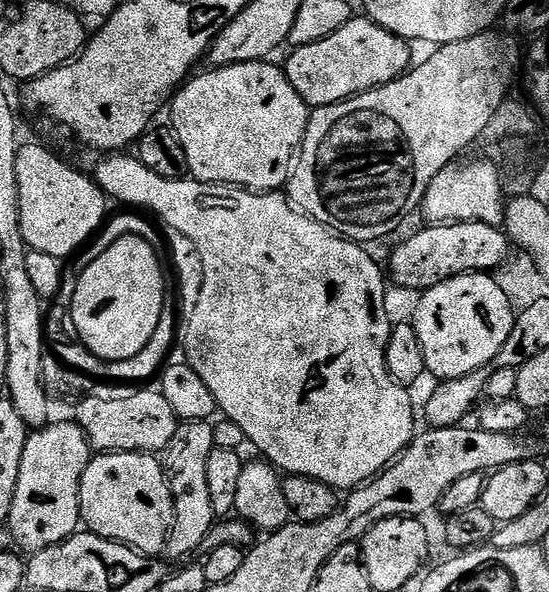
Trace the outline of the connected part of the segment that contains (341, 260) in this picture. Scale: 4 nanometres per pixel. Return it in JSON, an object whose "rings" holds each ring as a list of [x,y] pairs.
{"rings":[[[117,151],[112,155],[102,156],[102,161],[97,165],[95,180],[106,198],[113,200],[114,197],[115,200],[122,201],[125,207],[136,207],[141,211],[150,209],[165,224],[163,231],[168,246],[171,245],[173,257],[177,260],[177,269],[181,272],[181,297],[185,300],[185,306],[181,305],[179,309],[179,328],[176,330],[172,364],[192,367],[195,375],[199,375],[199,379],[207,383],[211,395],[215,395],[215,403],[224,420],[239,423],[246,442],[250,446],[253,444],[261,452],[258,454],[282,474],[319,479],[338,491],[352,491],[358,485],[373,480],[381,470],[392,465],[393,460],[412,443],[415,436],[413,401],[409,398],[410,390],[391,380],[387,371],[385,348],[391,328],[389,313],[385,310],[387,277],[382,266],[380,269],[376,259],[365,250],[368,248],[334,233],[298,211],[288,196],[280,192],[250,191],[232,185],[206,185],[203,181],[192,179],[160,177],[155,175],[155,171],[148,169],[140,157],[128,157],[129,155],[128,152]]]}

